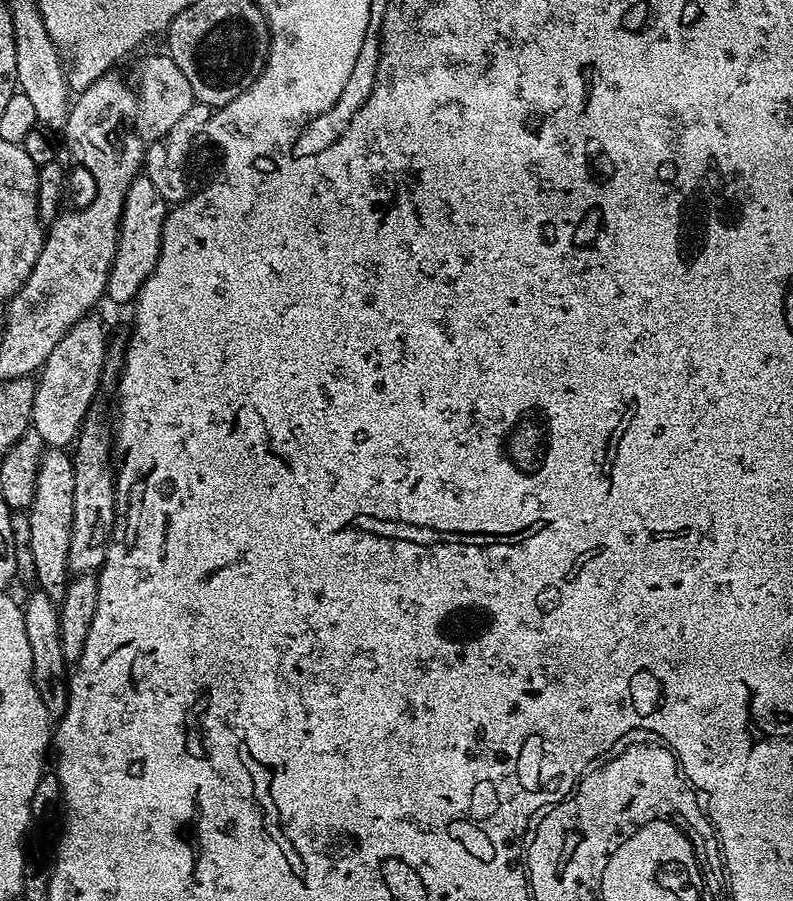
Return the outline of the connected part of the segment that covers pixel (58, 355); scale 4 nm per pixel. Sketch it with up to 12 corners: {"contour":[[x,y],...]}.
{"contour":[[90,314],[38,374],[32,428],[76,442],[102,385],[108,341]]}

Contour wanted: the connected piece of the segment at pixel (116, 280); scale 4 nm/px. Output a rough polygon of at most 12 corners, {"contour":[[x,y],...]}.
{"contour":[[132,182],[106,296],[131,305],[158,266],[168,201]]}

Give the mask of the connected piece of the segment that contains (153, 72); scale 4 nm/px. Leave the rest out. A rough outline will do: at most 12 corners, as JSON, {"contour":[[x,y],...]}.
{"contour":[[167,53],[148,54],[138,75],[133,133],[160,141],[196,103]]}

